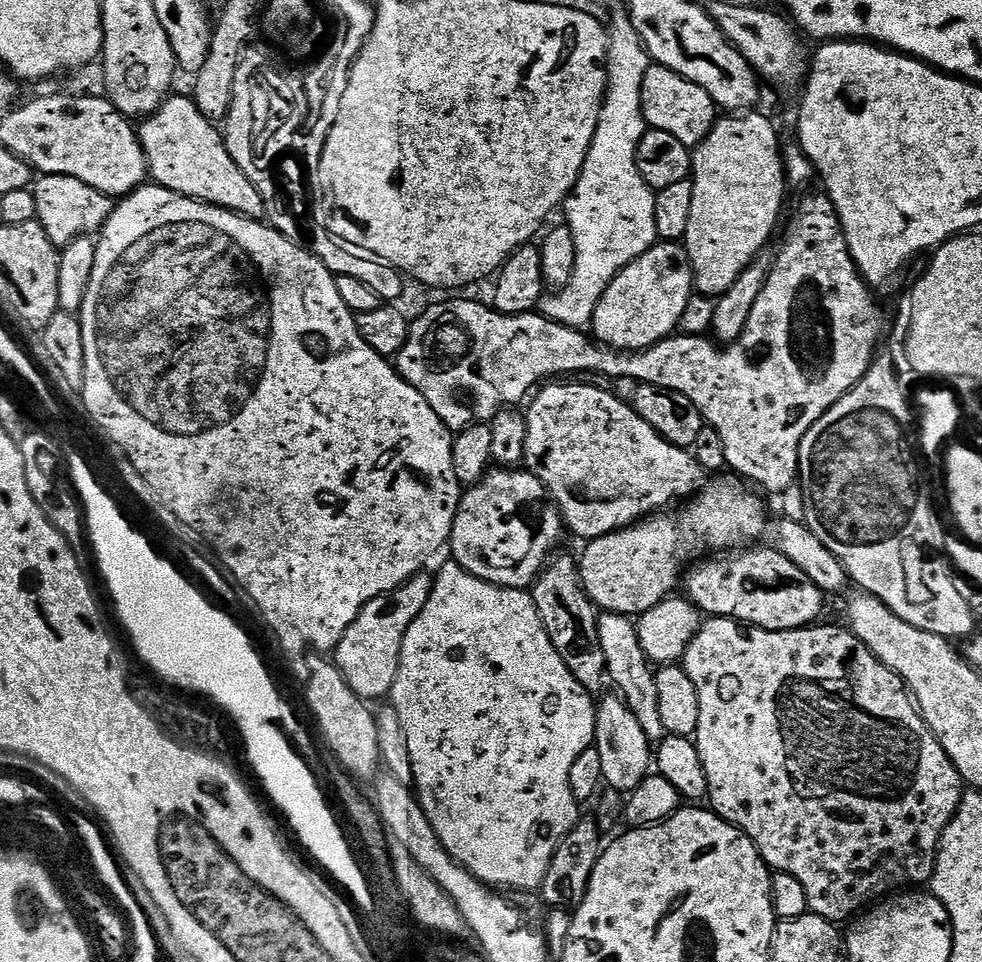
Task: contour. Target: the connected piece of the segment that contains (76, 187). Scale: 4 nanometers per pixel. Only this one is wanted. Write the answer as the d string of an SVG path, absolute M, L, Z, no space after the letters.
M41 175L35 181L34 191L38 202L36 219L44 227L50 242L57 250L63 250L79 236L99 233L114 207L113 201L94 190L94 186L86 186L86 182L69 176Z

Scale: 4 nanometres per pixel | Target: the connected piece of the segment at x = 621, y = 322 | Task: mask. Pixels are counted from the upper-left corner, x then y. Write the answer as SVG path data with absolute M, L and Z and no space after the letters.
M657 242L606 286L606 294L602 294L592 315L591 335L617 352L643 352L679 329L682 310L686 310L686 302L690 302L693 294L692 266L687 252L679 243Z

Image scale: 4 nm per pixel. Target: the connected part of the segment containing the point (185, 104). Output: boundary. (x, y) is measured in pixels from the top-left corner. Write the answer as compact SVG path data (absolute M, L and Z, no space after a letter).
M169 95L160 109L147 117L141 123L144 125L138 128L149 177L166 190L248 216L251 220L263 221L264 203L259 190L242 170L238 170L234 158L230 158L221 129L205 118L191 95L176 95Z

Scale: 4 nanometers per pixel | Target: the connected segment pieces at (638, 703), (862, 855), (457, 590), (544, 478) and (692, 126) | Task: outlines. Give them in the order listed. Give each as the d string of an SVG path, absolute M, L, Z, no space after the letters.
M604 612L597 619L598 638L602 642L602 654L606 658L606 676L615 691L630 706L630 714L638 718L642 730L646 730L646 738L650 742L659 742L666 733L662 726L662 717L658 710L657 673L649 658L642 650L642 642L638 642L636 625L629 617L619 616L616 612Z
M708 618L701 623L698 634L684 651L682 667L690 682L694 682L694 690L698 690L698 730L694 743L698 758L702 758L702 766L706 770L707 803L711 811L728 824L742 829L754 842L760 857L768 863L772 872L794 874L794 878L802 882L811 915L841 922L851 921L861 910L897 890L924 886L931 881L940 839L958 810L966 785L960 779L954 762L950 762L946 750L942 750L938 738L934 738L920 717L916 701L905 688L902 678L878 662L878 658L874 658L869 648L847 627L835 628L832 624L823 624L775 632L745 626L739 620Z
M447 563L441 566L440 573L435 573L430 602L422 606L422 614L418 614L418 618L410 622L410 630L406 630L406 638L402 638L402 654L390 693L390 706L398 714L402 730L406 734L416 799L420 801L422 810L444 849L471 876L475 876L486 886L496 890L536 890L547 876L556 848L582 816L581 805L570 790L570 769L574 766L574 758L578 758L582 750L593 747L596 738L594 696L580 685L578 678L570 672L570 666L562 662L562 654L554 650L554 642L550 642L550 634L546 634L542 618L538 618L531 591L523 588L500 588L470 574L460 564Z
M576 382L545 383L531 397L532 405L524 416L524 464L527 471L544 483L544 489L552 503L559 508L560 516L571 535L573 532L574 535L581 536L581 541L584 542L597 540L611 532L618 532L621 528L639 524L641 520L667 509L664 507L675 500L684 502L695 497L706 473L689 449L674 446L658 435L636 413L629 401L627 404L614 393L607 392L604 388L595 388L592 384L572 383Z
M657 63L649 66L642 82L642 110L648 128L674 134L674 138L678 138L678 142L685 144L689 150L696 149L708 137L718 119L716 103L710 98L710 94L706 94L706 90L702 90L702 86Z

